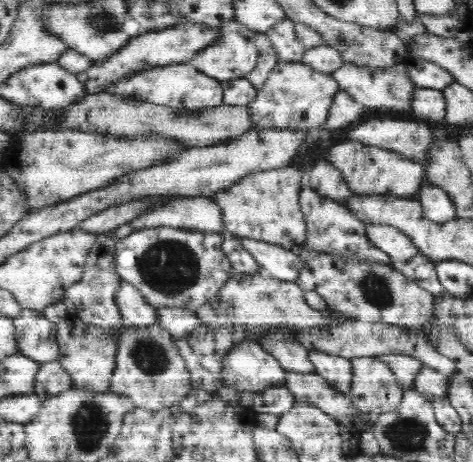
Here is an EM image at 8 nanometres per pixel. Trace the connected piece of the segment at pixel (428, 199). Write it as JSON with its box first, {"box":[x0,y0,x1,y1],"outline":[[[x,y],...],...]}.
{"box":[415,183,457,223],"outline":[[[425,183],[415,198],[420,201],[426,219],[436,223],[457,219],[454,203],[440,187]]]}

